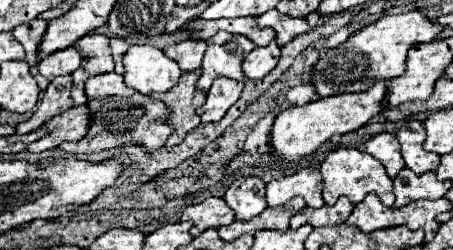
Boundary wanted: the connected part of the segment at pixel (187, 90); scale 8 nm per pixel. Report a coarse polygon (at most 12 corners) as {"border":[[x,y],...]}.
{"border":[[202,70],[184,72],[180,82],[150,98],[170,110],[174,128],[164,146],[174,146],[200,124],[196,108],[206,94],[196,90]]}

